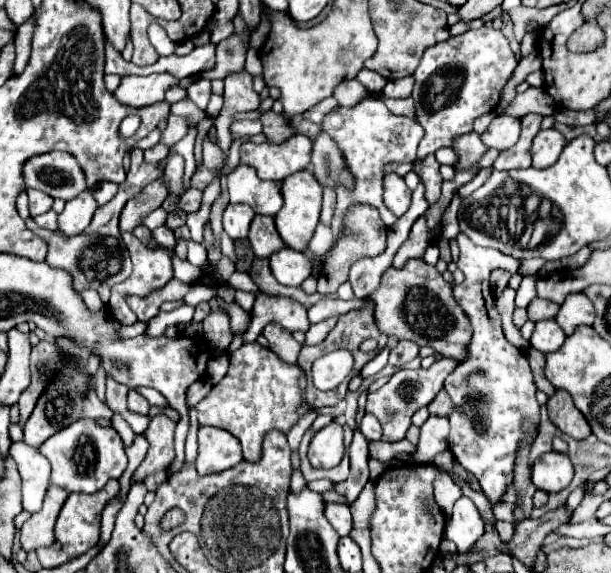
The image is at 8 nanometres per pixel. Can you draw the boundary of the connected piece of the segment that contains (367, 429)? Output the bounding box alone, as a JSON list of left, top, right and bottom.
[360,413,382,441]

